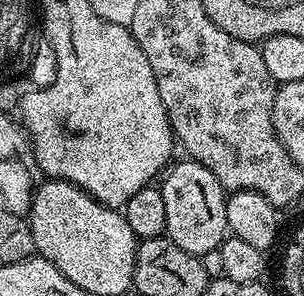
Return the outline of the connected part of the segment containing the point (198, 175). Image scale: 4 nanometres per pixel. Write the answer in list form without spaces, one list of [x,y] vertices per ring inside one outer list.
[[[192,159],[184,160],[178,165],[170,164],[159,181],[163,204],[167,206],[165,231],[175,247],[183,247],[183,251],[201,258],[207,251],[220,249],[221,242],[229,233],[225,206],[227,191],[221,186],[219,179],[215,179],[215,175],[207,171],[207,167]]]

